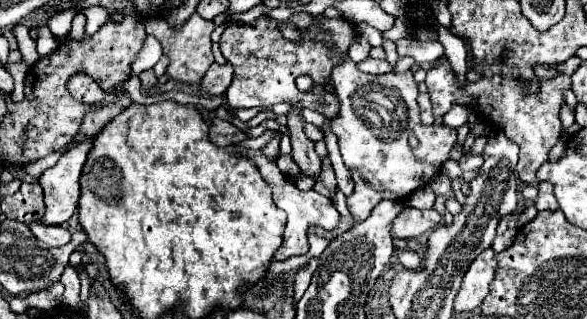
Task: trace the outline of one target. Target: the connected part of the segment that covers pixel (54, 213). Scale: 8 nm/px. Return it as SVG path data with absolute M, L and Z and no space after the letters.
M94 136L70 146L60 160L40 176L46 202L46 214L42 218L44 224L64 224L74 214L80 196L78 180L92 148L92 140Z

